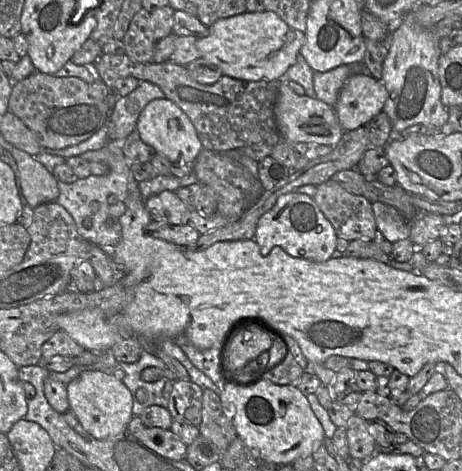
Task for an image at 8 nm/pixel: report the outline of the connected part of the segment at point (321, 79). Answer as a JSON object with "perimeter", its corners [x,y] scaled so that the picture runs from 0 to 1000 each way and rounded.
{"perimeter":[[[786,134],[740,138],[708,153],[680,151],[677,178],[682,208],[725,234],[736,193],[764,157],[794,157]]]}

